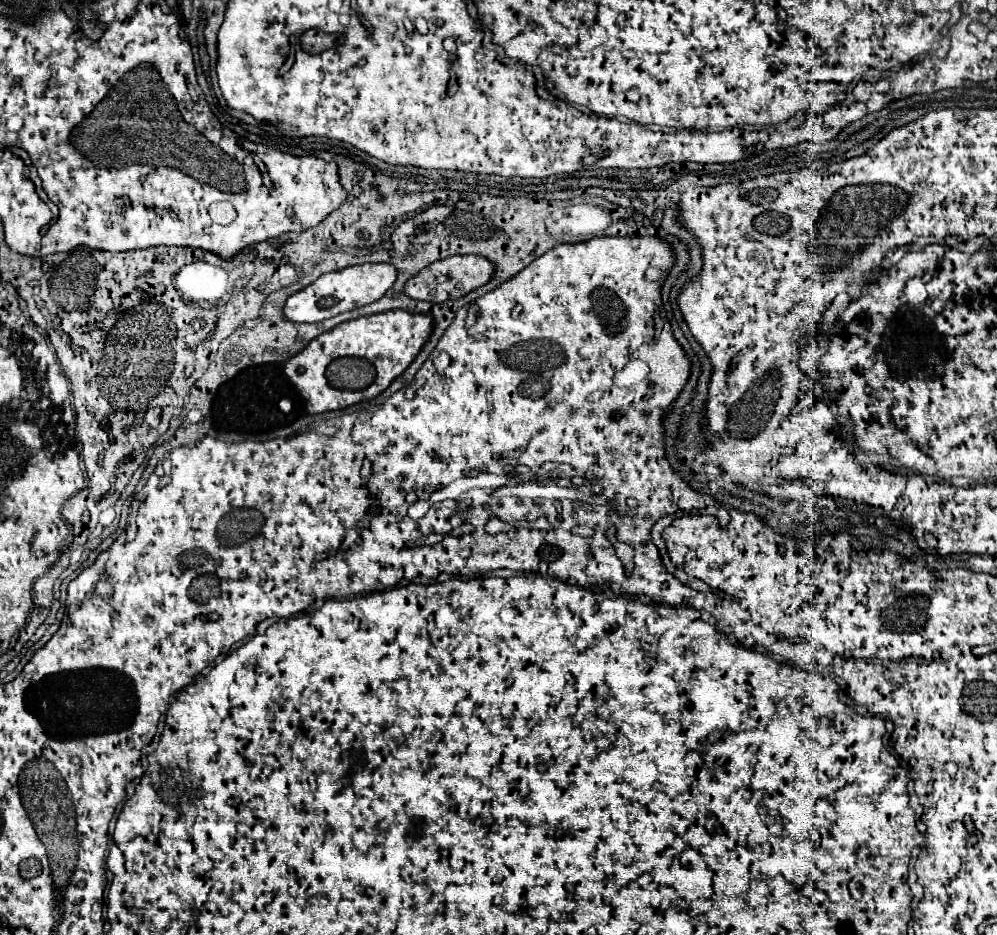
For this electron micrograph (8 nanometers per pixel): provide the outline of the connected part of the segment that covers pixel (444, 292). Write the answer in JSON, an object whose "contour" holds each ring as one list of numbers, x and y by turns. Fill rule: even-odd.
{"contour":[[466,254,466,256,448,256,444,260,438,260,424,270,420,270,414,278,406,282,406,296,414,300,426,300,426,302,446,302,456,300,460,296,466,296,468,292,488,284,494,276,494,264,478,254]]}

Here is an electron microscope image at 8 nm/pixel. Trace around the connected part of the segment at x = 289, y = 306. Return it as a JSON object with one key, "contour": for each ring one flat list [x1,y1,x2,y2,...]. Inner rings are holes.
{"contour":[[360,264,360,266,350,266,338,272,324,274,314,284,292,294,286,300,284,316,292,322,322,322,326,318,380,300,380,296,384,296,384,292,392,288,396,276,398,274,396,268,392,268,392,264]]}

